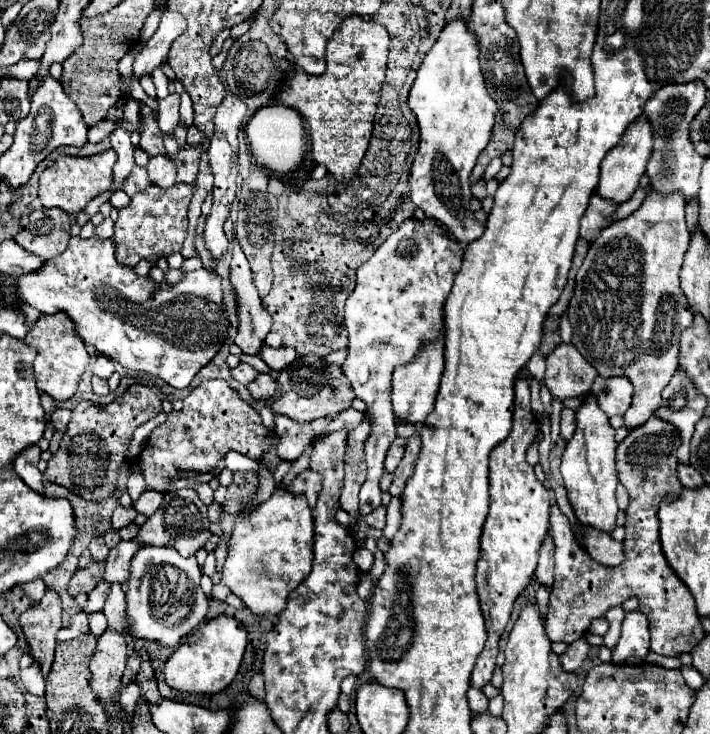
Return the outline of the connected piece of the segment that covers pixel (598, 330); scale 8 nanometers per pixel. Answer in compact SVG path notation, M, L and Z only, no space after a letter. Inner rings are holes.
M651 192L643 200L641 208L631 216L617 220L601 232L591 244L579 272L575 294L569 304L569 322L575 328L573 346L581 356L595 366L599 376L627 376L635 388L633 404L625 412L625 426L635 428L653 416L653 410L661 404L661 390L673 378L677 370L677 352L681 332L693 324L693 312L687 306L687 298L679 286L679 270L683 254L689 244L689 230L685 224L685 198L683 194L659 194Z

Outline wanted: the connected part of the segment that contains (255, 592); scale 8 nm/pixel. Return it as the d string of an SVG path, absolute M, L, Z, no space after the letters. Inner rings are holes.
M277 486L269 500L251 506L251 500L243 504L241 512L235 514L235 526L229 538L229 548L227 548L227 558L221 570L221 582L229 586L229 590L239 596L245 606L257 614L257 616L277 616L279 610L285 608L285 598L287 594L307 578L311 570L311 560L313 560L313 516L311 508L307 504L307 498L301 494L293 494L291 490Z

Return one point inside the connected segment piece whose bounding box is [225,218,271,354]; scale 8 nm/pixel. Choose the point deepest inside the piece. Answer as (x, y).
(254, 321)

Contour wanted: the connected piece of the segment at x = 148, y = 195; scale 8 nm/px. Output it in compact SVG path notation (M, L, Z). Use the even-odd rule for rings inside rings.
M151 184L147 190L135 194L131 202L119 210L119 218L115 222L115 258L121 266L135 266L139 260L149 260L151 264L157 262L159 256L167 256L179 252L183 240L187 236L187 208L195 186L187 184L173 184L171 188L161 188Z

